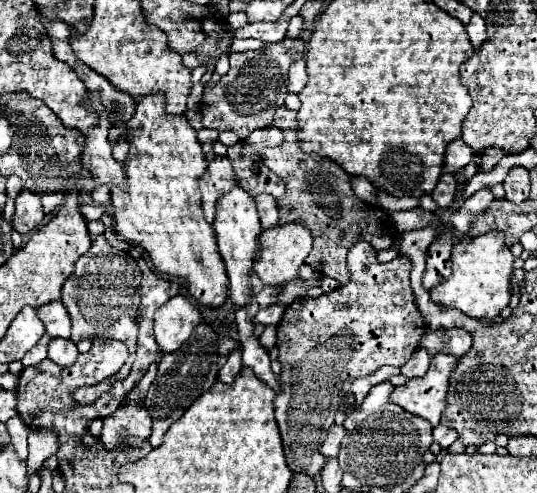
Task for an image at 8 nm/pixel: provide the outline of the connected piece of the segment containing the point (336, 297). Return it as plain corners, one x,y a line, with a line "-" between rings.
357,242
349,250
347,266
353,274
347,286
341,286
319,298
297,298
293,304
289,304
289,308
285,308
285,314
281,318
283,322
277,326
279,362
283,366
279,382
283,390
275,398
275,418
283,438
287,466
295,474
317,476
325,466
327,458
319,452
319,448
329,426
333,426
333,416
337,412
337,394
343,382
371,374
375,368
385,364
405,364
419,346
421,336
429,332
429,326
423,320
409,286
411,260
407,256
397,256
395,260
383,264
377,260
377,252
369,242

